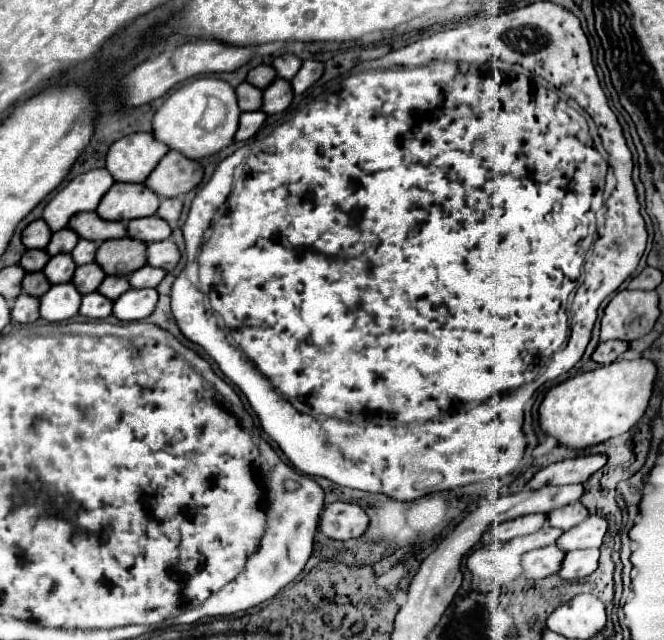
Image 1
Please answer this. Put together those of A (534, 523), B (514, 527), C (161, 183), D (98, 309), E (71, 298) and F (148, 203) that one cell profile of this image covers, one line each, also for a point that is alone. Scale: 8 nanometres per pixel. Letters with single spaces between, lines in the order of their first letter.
A B
C
D
E
F

